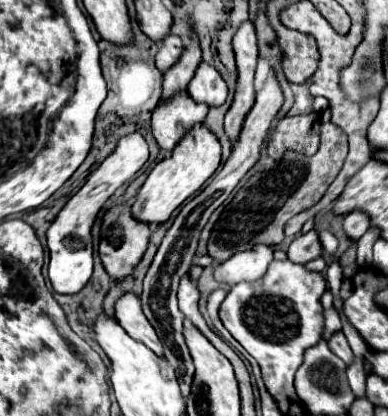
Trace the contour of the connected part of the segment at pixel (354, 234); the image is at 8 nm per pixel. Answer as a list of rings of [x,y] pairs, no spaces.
[[[352,212],[350,216],[344,218],[344,234],[350,240],[358,240],[366,230],[368,230],[368,216],[360,214],[360,212]]]

